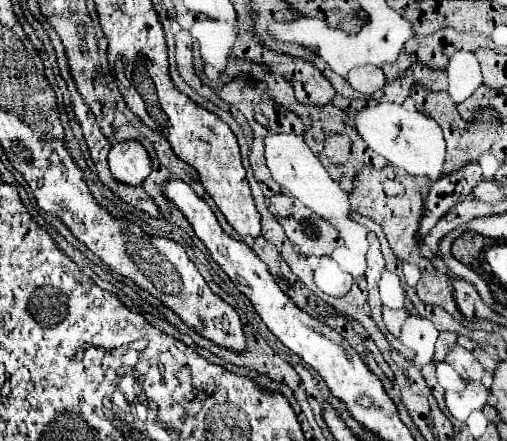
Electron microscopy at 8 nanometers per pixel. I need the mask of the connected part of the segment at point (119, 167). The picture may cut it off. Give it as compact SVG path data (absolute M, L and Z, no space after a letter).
M126 139L110 149L108 167L118 181L140 185L152 171L152 159L140 141Z

